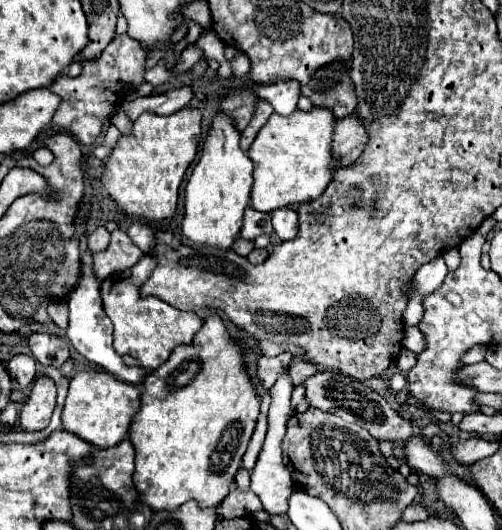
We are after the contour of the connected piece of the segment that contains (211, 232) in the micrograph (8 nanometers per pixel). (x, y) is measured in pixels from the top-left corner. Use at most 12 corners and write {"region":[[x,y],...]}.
{"region":[[216,109],[182,231],[226,249],[252,189],[234,117]]}

